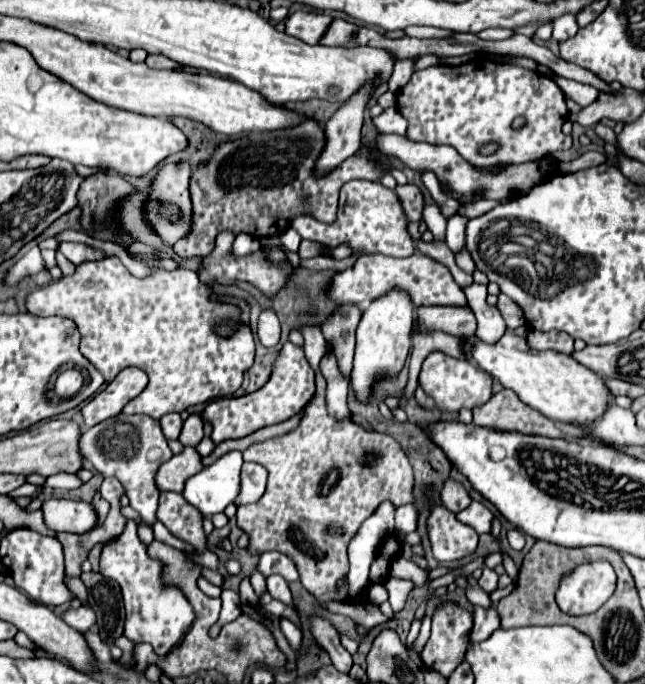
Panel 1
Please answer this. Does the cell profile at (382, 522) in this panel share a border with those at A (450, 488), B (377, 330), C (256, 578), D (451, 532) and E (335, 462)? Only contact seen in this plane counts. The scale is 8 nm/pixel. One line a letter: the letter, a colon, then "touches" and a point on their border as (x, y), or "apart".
A: apart
B: apart
C: apart
D: apart
E: touches (360, 528)

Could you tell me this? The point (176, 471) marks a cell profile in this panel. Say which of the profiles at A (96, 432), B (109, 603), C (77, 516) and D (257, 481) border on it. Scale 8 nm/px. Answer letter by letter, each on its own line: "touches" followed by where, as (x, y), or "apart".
A: touches (157, 471)
B: apart
C: apart
D: apart

